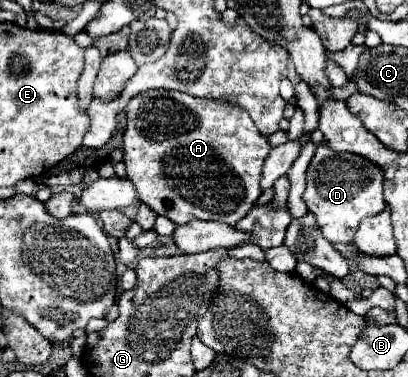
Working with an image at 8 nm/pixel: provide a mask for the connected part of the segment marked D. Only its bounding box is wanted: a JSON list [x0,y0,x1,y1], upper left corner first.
[304,145,386,245]

